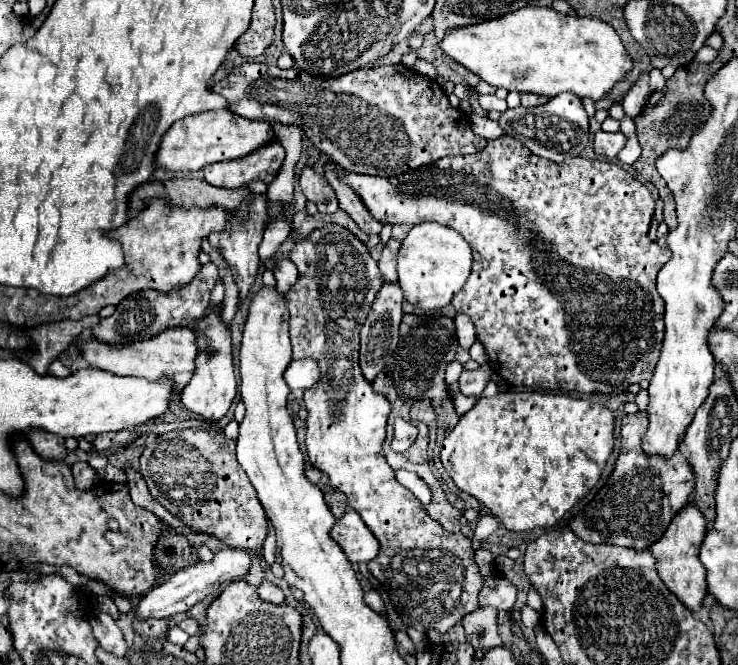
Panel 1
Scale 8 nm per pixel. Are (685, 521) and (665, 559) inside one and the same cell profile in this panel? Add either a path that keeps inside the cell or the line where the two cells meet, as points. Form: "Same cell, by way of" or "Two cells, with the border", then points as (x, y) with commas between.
Same cell, by way of (677, 549)

